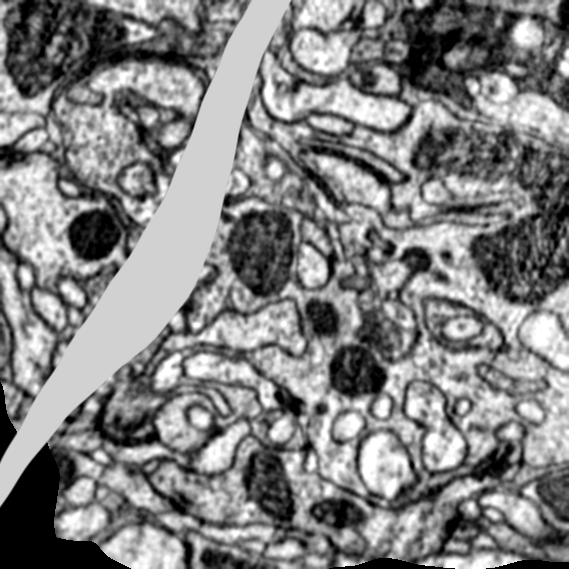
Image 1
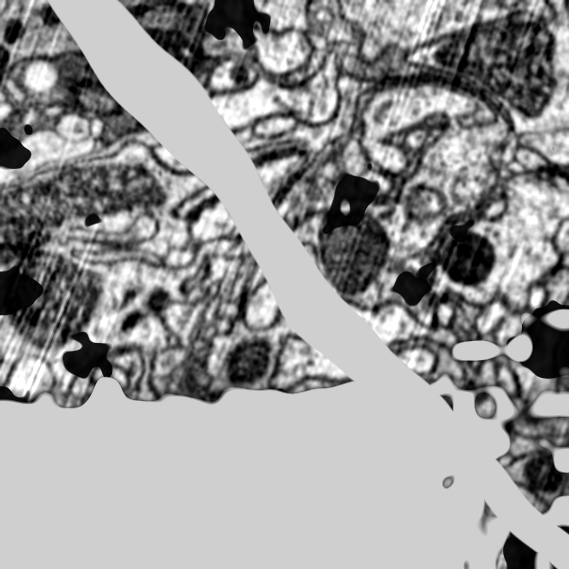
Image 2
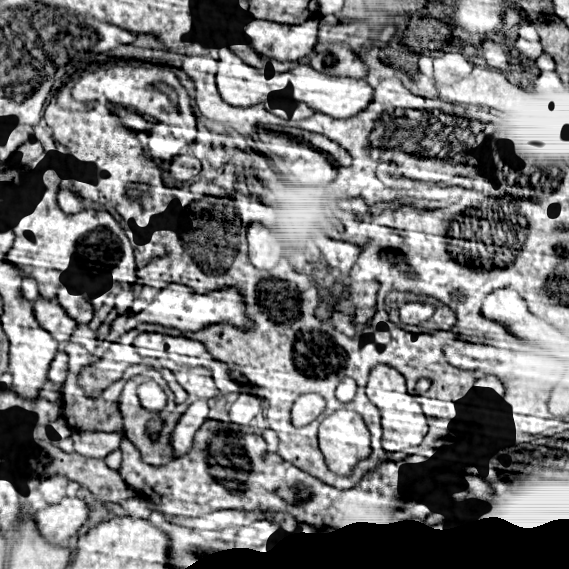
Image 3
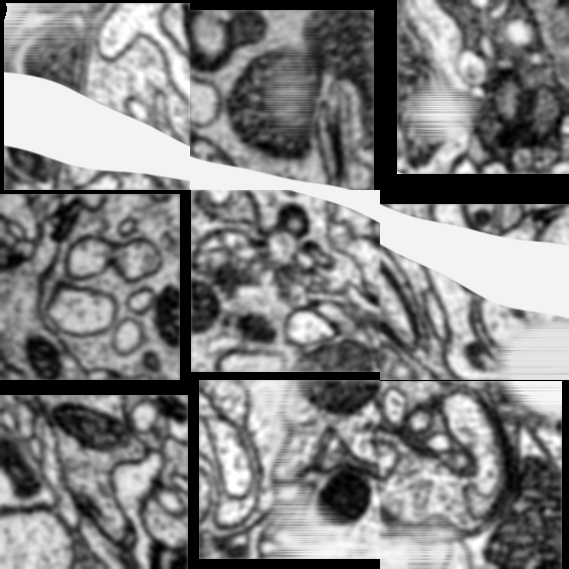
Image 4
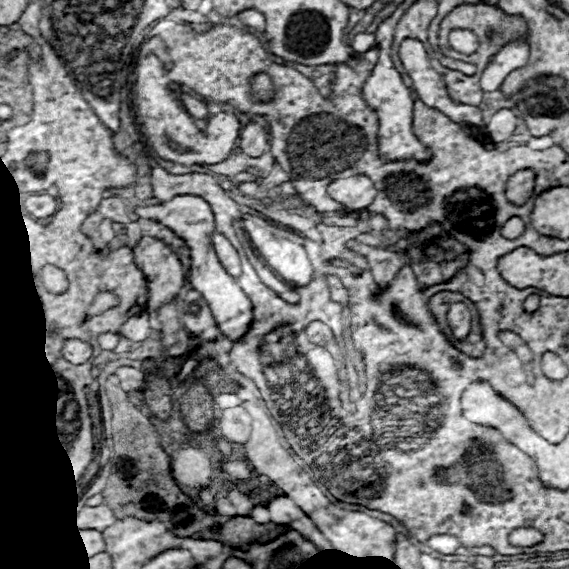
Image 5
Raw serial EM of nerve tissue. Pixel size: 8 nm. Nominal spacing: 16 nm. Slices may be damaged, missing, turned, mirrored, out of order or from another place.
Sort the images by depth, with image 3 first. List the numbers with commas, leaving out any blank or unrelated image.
3, 5, 2, 1, 4

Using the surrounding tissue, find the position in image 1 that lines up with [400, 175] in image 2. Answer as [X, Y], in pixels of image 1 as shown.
[162, 151]

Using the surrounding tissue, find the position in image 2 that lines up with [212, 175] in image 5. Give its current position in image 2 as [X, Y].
[348, 136]

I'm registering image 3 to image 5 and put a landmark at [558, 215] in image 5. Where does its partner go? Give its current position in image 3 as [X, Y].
[346, 436]

